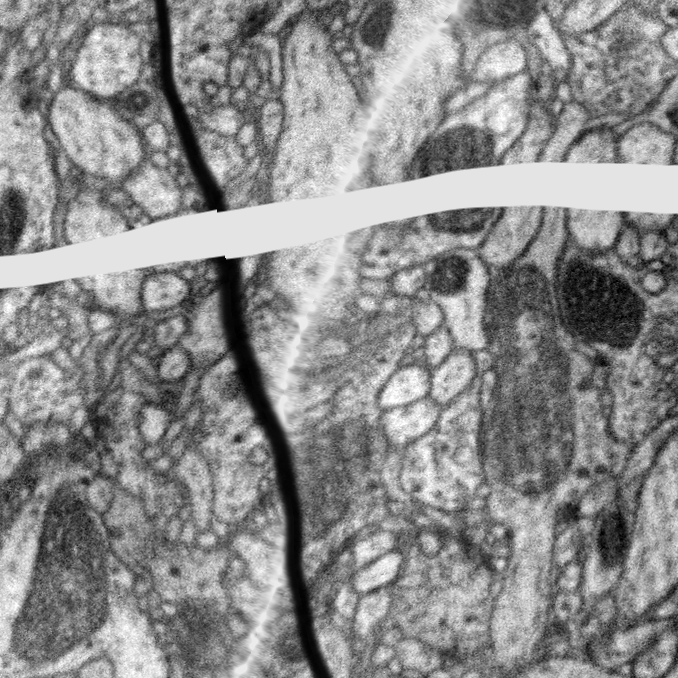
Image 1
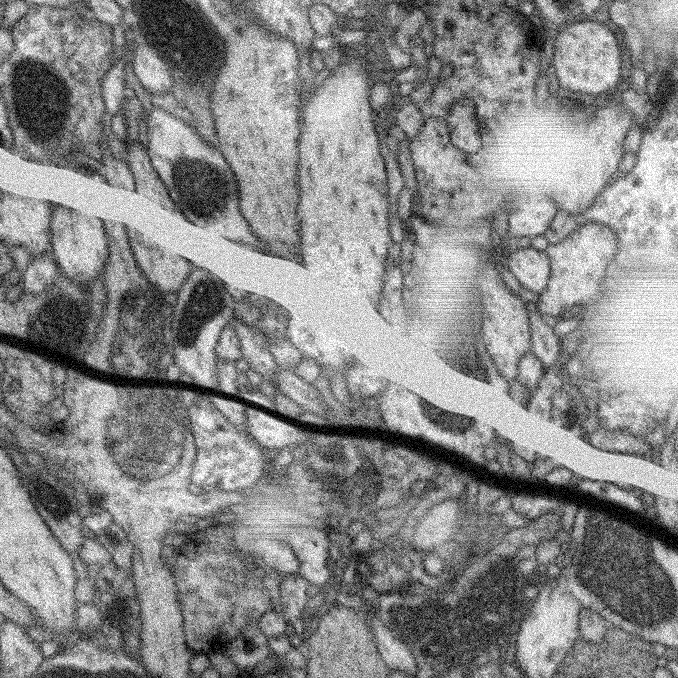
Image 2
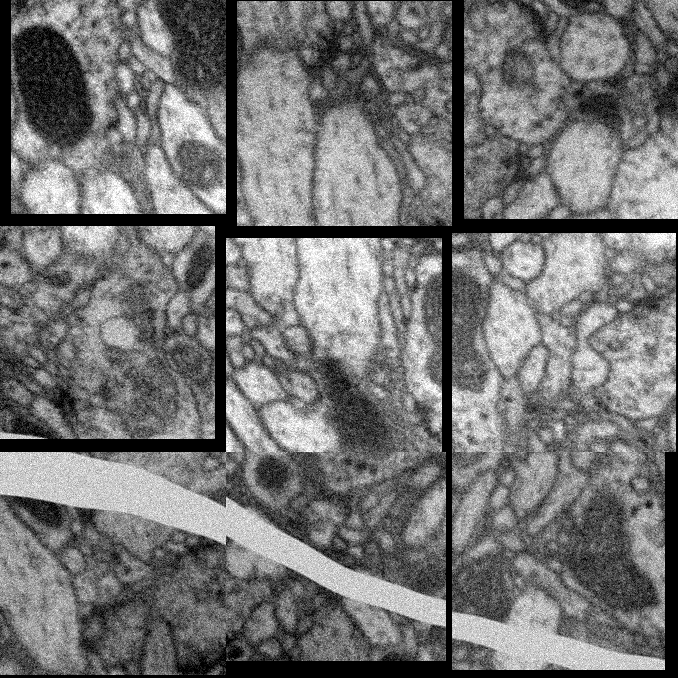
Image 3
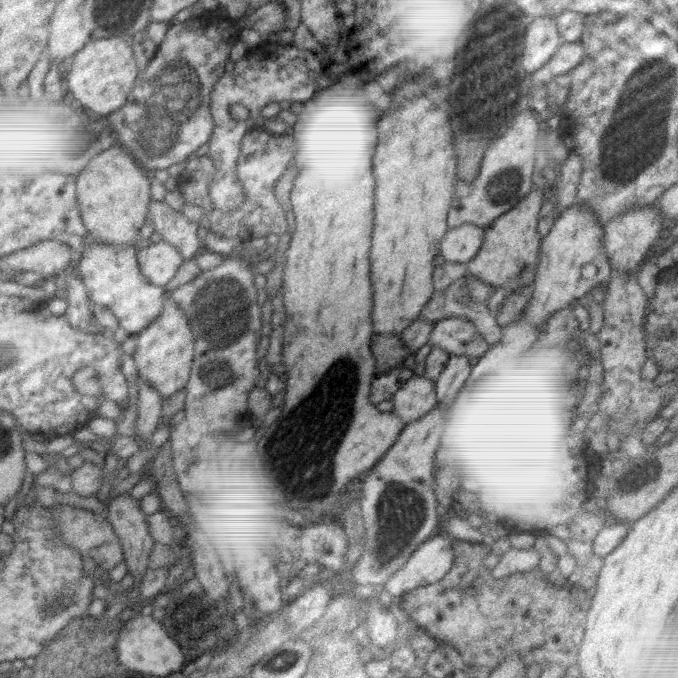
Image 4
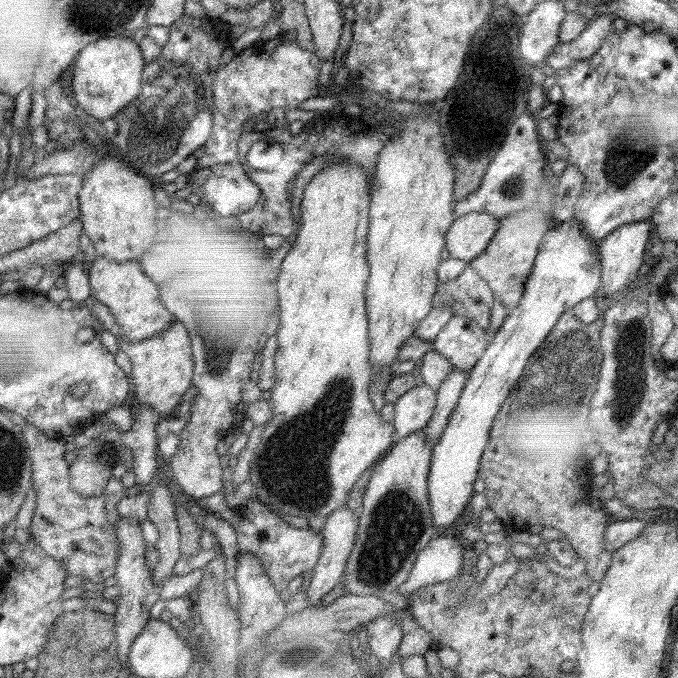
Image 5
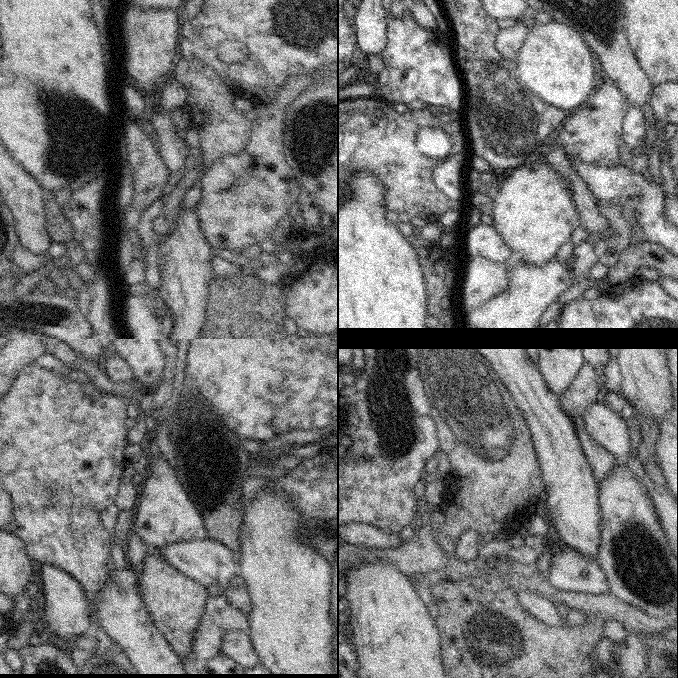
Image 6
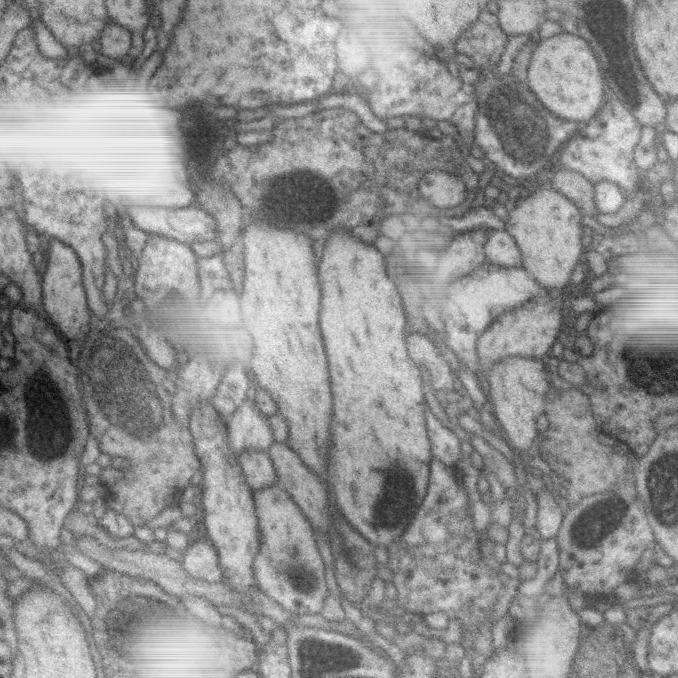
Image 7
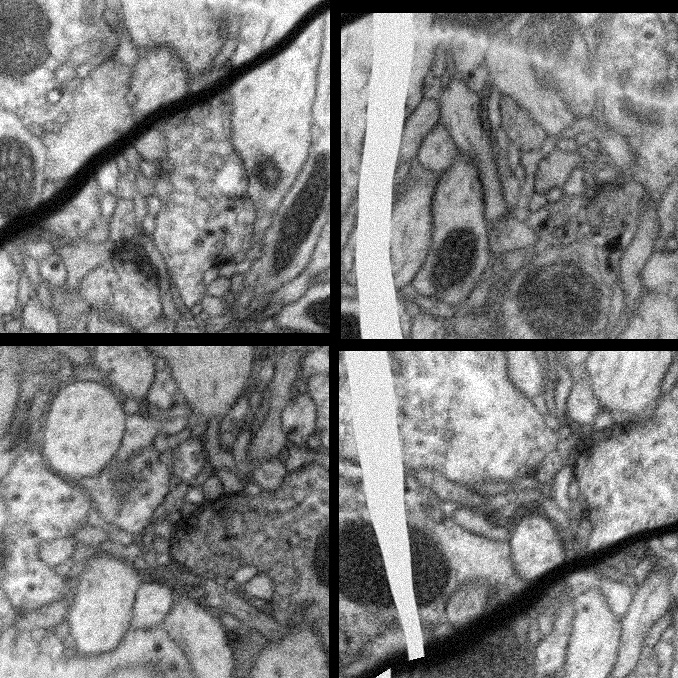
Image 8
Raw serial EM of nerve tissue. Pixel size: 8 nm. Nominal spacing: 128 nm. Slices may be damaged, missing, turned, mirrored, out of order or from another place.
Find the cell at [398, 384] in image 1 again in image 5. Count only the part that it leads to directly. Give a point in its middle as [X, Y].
[412, 411]

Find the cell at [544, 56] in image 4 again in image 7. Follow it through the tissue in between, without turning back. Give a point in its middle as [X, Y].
[126, 4]

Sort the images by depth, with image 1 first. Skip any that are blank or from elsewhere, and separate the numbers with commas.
1, 2, 3, 4, 5, 6, 7, 8

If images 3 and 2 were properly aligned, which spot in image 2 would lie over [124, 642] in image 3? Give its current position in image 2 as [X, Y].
[128, 629]

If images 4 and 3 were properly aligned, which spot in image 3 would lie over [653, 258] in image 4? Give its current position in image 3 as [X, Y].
[14, 240]

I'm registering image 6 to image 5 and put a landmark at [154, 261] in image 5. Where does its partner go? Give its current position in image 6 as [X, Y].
[502, 250]

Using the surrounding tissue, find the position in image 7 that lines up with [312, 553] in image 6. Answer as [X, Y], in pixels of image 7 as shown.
[298, 219]

